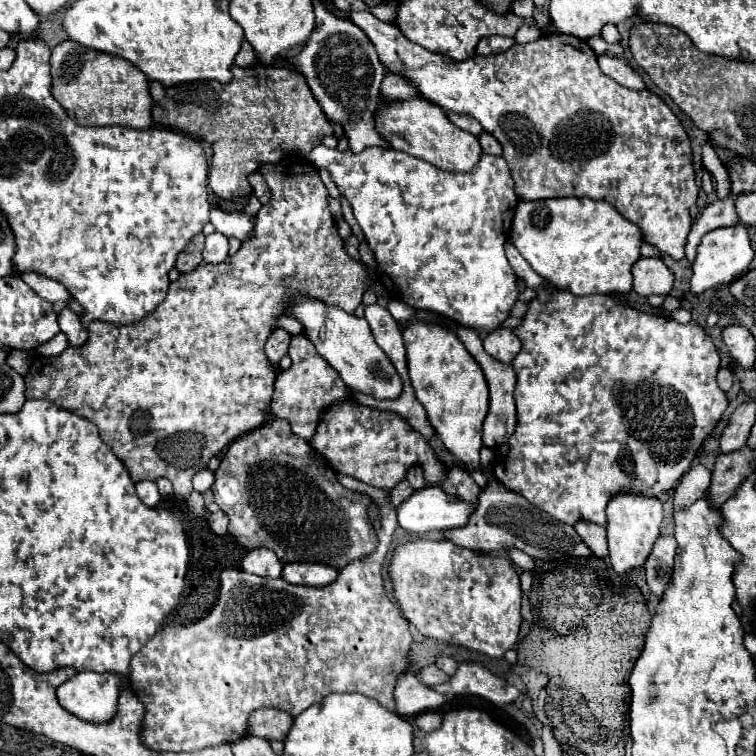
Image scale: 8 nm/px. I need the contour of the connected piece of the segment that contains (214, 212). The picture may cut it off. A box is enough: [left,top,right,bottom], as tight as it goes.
[211,209,253,241]

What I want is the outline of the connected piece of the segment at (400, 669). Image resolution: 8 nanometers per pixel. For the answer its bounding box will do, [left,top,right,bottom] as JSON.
[129,475,411,751]

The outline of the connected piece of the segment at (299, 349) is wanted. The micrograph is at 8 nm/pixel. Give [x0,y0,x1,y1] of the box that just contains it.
[271,335,353,441]

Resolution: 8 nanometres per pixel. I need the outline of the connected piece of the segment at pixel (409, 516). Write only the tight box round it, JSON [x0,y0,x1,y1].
[397,487,473,535]

